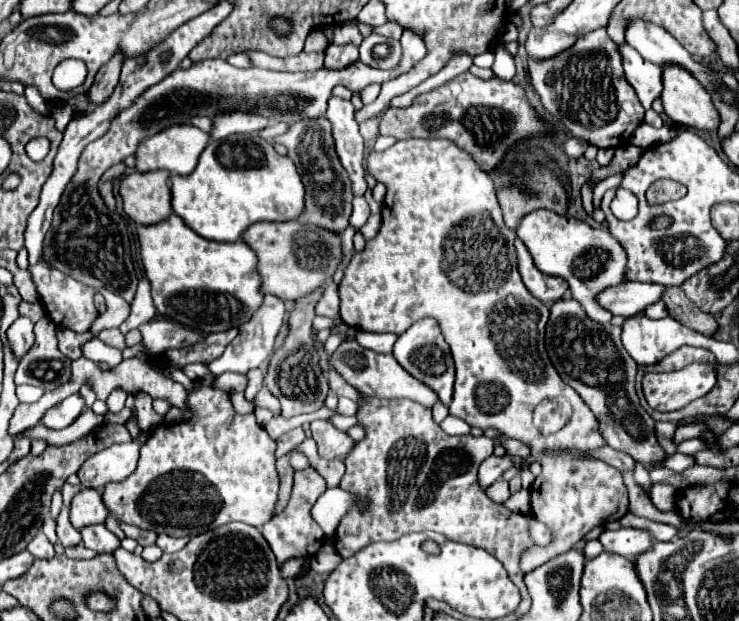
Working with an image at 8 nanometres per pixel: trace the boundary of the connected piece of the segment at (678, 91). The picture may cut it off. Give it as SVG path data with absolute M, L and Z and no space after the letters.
M666 66L662 74L662 104L666 116L682 126L700 132L714 132L720 126L720 114L710 94L682 68Z

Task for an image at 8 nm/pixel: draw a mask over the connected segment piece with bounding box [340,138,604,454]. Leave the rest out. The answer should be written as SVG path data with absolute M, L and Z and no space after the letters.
M412 138L412 140L400 140L396 142L392 148L384 150L384 152L370 152L368 156L368 173L376 180L384 182L388 192L386 192L386 200L384 200L384 208L382 208L382 228L376 234L376 238L372 238L370 242L366 242L364 252L354 254L354 258L350 260L344 278L340 282L340 318L356 330L364 330L364 332L392 332L392 334L402 334L408 326L412 326L416 320L420 318L436 318L456 364L456 384L454 384L454 398L450 402L450 414L462 418L464 422L468 422L472 428L494 428L500 430L502 434L506 434L508 438L516 438L522 440L526 444L532 446L532 452L538 454L544 448L600 448L604 446L604 440L598 432L598 420L594 418L594 414L590 412L590 408L582 402L582 398L568 386L562 382L562 378L558 376L558 372L554 370L546 348L544 348L544 326L548 322L548 308L536 300L526 286L520 280L518 268L516 268L516 250L514 250L514 238L516 234L506 228L506 224L502 222L502 212L500 212L500 204L496 200L496 190L494 190L494 182L488 176L488 172L484 172L482 168L478 168L476 160L472 160L472 156L458 148L452 140L424 140L424 138Z

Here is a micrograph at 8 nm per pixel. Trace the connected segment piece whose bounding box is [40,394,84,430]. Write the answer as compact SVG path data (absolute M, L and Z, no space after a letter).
M72 394L68 396L66 400L62 400L60 404L52 406L44 418L40 420L40 424L44 424L46 428L54 428L54 430L60 430L64 426L70 426L78 416L80 412L84 410L84 400L80 394Z

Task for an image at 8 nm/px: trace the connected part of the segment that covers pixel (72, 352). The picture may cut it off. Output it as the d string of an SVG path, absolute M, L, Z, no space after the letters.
M58 328L56 330L56 336L58 336L58 348L60 352L64 352L64 355L70 360L76 360L82 356L82 346L94 338L92 332L88 334L76 334L76 332L70 332L68 328Z

